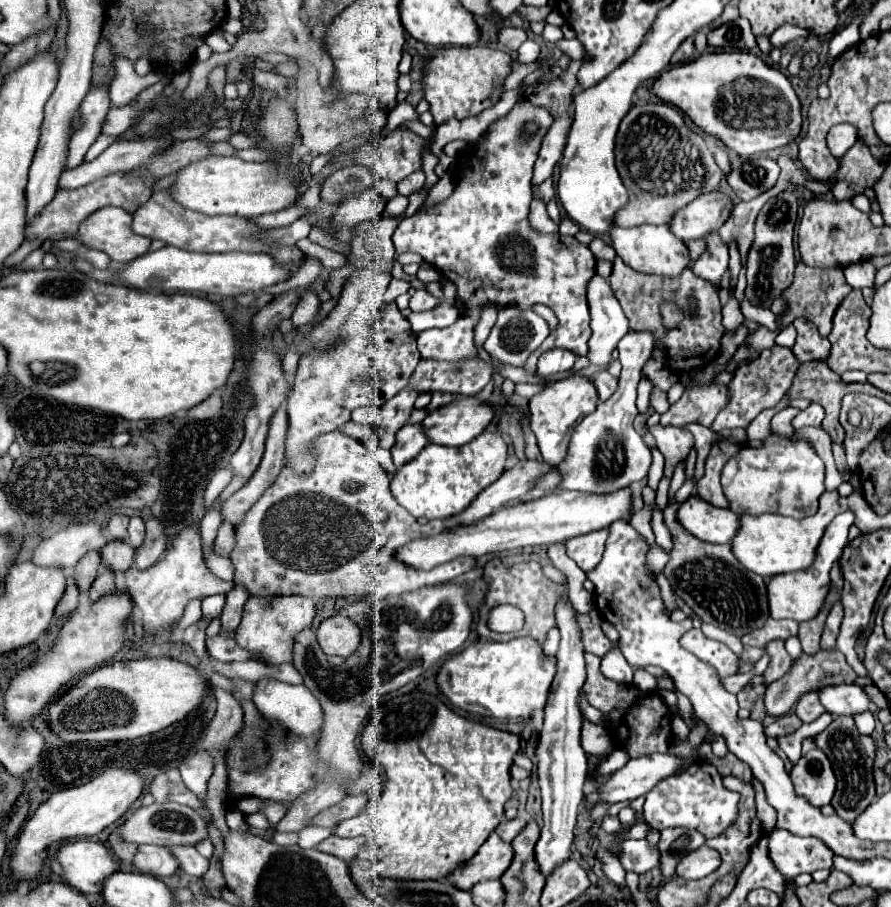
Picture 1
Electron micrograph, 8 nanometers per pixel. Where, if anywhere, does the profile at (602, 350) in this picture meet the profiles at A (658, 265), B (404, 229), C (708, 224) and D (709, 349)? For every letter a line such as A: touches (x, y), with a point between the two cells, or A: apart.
A: apart
B: touches (589, 314)
C: apart
D: touches (619, 304)

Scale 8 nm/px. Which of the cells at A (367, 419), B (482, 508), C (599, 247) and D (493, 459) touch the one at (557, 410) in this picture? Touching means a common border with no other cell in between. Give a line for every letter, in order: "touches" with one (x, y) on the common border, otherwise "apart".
A: apart
B: touches (546, 464)
C: apart
D: apart

